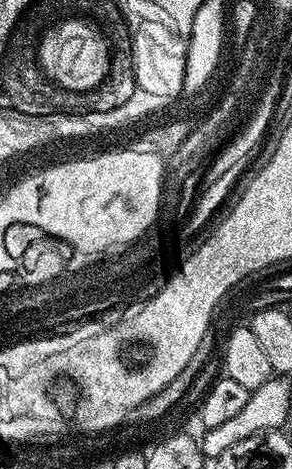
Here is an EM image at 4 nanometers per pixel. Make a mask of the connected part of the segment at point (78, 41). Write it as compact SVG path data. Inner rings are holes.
M77 16L63 19L48 28L38 41L37 53L38 65L47 80L71 92L87 92L98 89L107 76L110 60L113 60L106 35L96 25Z

